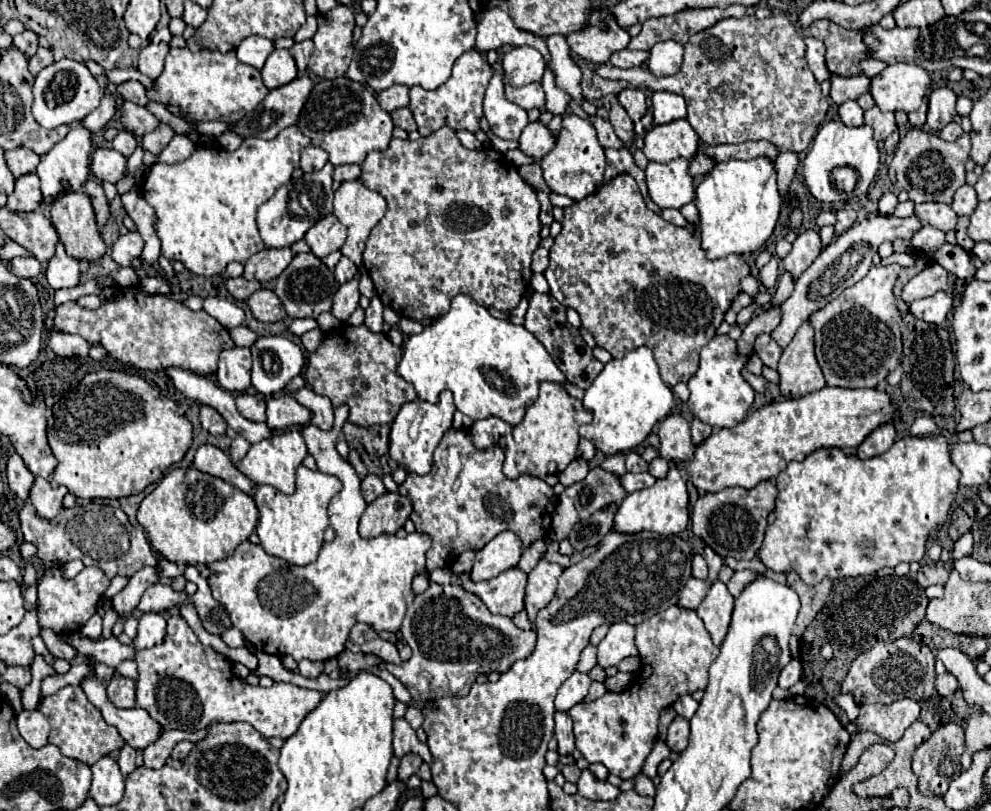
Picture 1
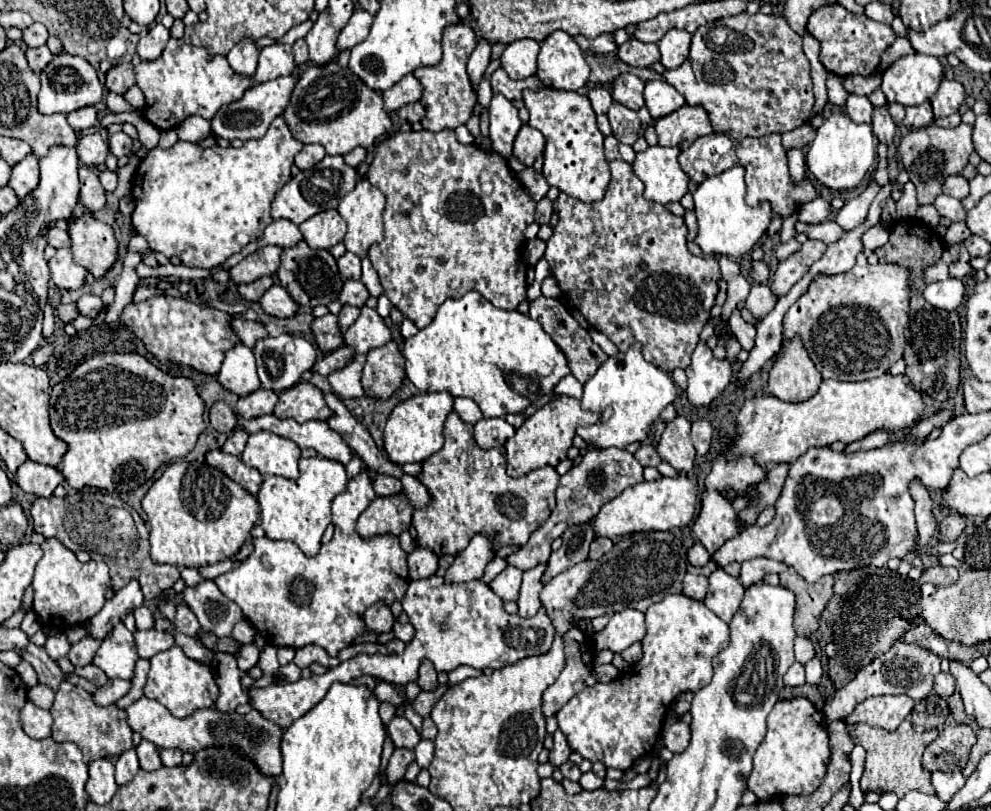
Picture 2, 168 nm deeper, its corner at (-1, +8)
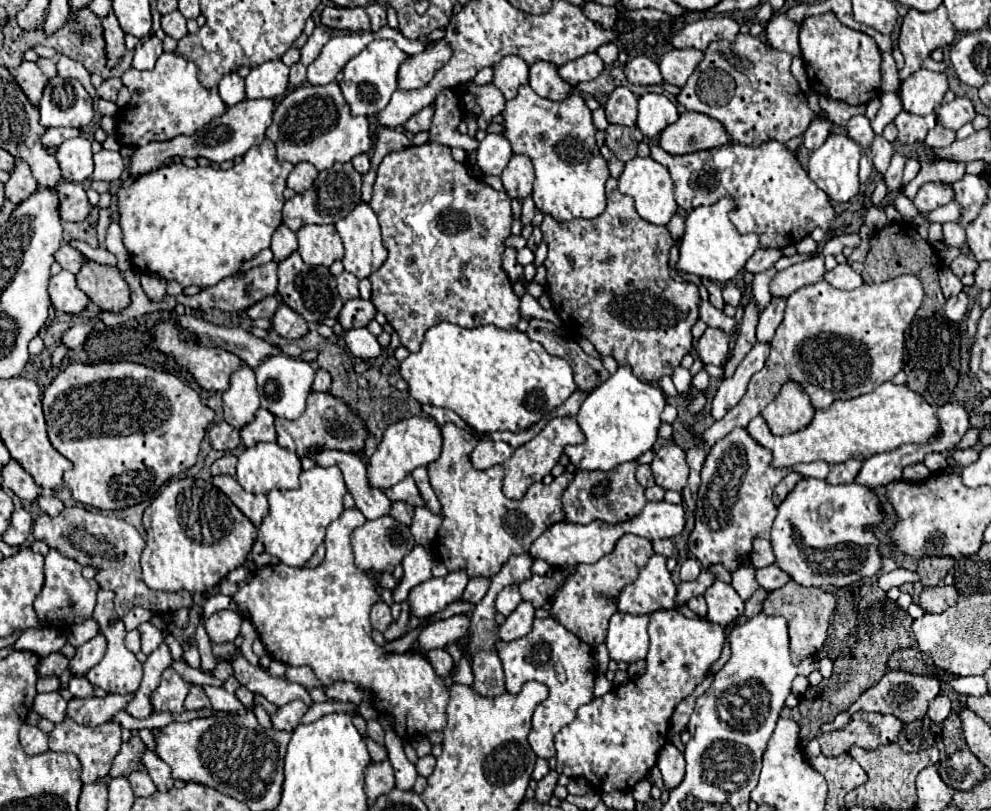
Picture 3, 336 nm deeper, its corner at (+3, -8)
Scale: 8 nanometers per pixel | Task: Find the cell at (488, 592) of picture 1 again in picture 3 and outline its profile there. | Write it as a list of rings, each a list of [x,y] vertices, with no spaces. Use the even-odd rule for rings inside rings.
[[[513,584],[499,592],[499,596],[495,600],[495,610],[501,612],[503,616],[509,616],[517,608],[519,602],[521,602],[521,594],[519,594],[519,588]]]

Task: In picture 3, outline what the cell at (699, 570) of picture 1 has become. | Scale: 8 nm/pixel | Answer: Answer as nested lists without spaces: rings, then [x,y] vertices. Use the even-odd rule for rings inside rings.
[[[689,558],[681,564],[681,580],[695,580],[701,572],[701,562],[697,558]]]

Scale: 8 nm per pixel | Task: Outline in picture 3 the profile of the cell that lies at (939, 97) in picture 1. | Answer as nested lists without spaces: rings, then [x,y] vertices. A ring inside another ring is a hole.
[[[955,98],[947,104],[941,104],[937,110],[937,122],[945,128],[959,130],[963,124],[971,122],[975,118],[975,110],[969,98]]]

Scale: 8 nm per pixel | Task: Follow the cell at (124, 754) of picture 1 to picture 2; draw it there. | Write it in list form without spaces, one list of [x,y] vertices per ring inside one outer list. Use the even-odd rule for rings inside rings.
[[[127,750],[119,756],[119,760],[115,762],[115,782],[117,786],[129,784],[129,780],[133,780],[133,776],[139,772],[139,760],[135,750]]]

